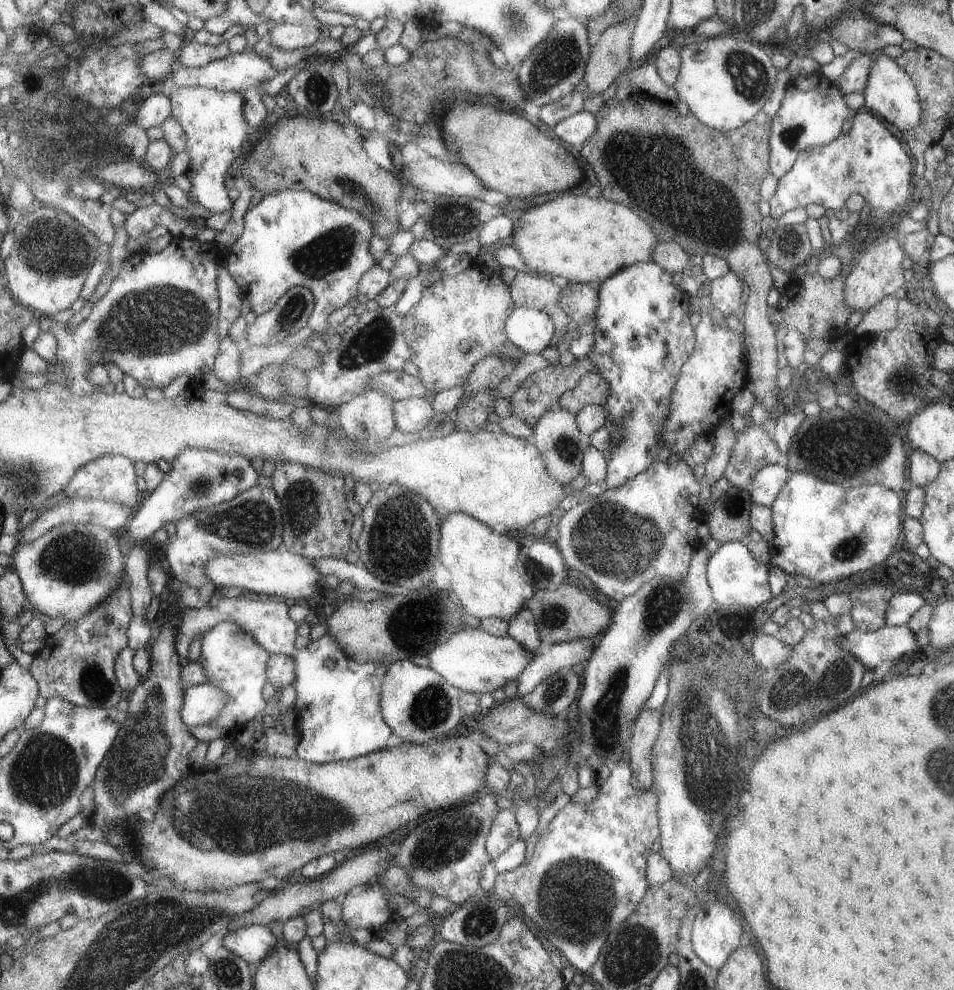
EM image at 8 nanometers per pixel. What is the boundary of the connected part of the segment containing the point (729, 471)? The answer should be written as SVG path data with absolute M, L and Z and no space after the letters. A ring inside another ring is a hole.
M750 422L735 434L735 446L729 453L723 478L733 488L749 490L757 472L767 465L777 464L780 456L767 431Z

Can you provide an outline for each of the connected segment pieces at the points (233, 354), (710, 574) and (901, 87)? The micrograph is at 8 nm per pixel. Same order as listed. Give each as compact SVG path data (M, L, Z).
M227 334L223 340L220 340L220 354L214 364L212 374L225 384L240 381L241 364L239 364L239 358L247 345L247 340L231 340Z
M727 541L710 554L705 566L707 586L710 596L717 606L737 606L755 608L762 602L772 598L767 588L769 568L758 562L749 554L742 541Z
M885 55L877 56L869 68L867 82L862 92L864 106L867 110L873 110L874 114L879 114L883 120L893 124L900 132L909 132L911 128L917 126L921 116L921 108L908 74L895 64L894 59L887 58Z

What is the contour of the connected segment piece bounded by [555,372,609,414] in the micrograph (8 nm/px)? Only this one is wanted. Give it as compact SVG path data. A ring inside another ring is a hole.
M586 372L580 376L579 382L571 390L563 392L556 402L557 408L578 413L585 406L603 405L609 396L609 386L601 376Z

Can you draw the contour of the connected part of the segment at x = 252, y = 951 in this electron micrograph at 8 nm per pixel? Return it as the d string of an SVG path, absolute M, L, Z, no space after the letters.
M253 924L222 933L222 945L249 964L258 966L275 950L277 938L267 926Z

